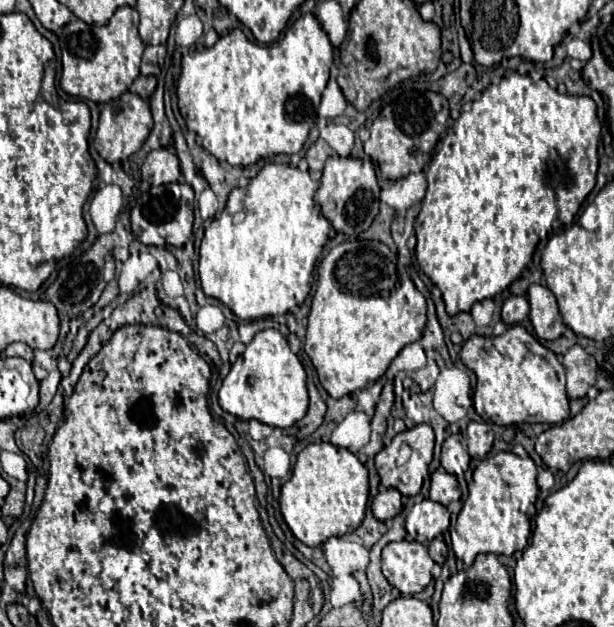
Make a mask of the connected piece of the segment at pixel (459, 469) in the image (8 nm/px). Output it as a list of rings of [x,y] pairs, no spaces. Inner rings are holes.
[[[451,434],[442,447],[440,464],[447,472],[456,476],[462,493],[461,502],[464,502],[469,494],[464,475],[471,461],[465,438],[461,434]]]

